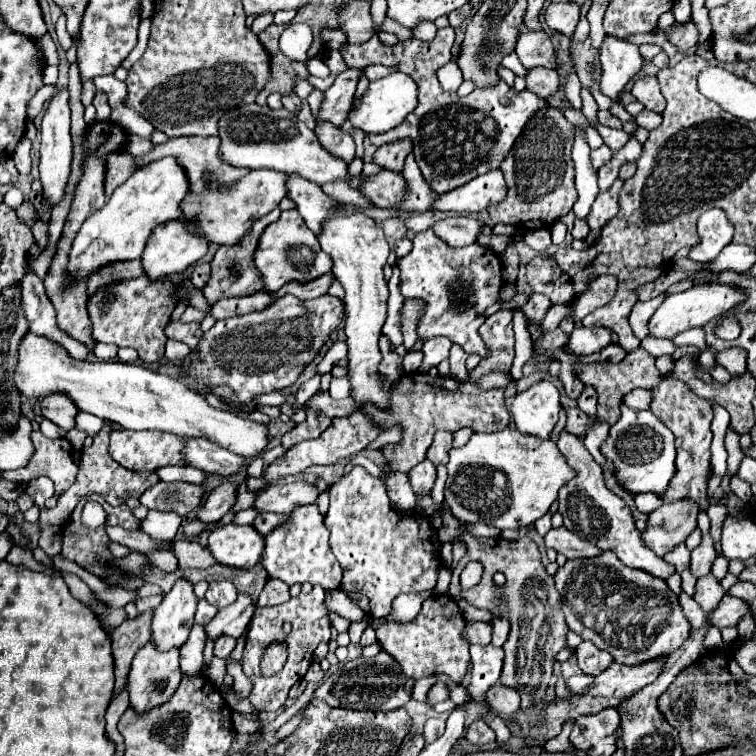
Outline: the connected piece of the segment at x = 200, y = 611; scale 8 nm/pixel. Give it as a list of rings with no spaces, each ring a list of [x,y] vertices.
[[[201,598],[199,600],[199,604],[197,604],[197,612],[195,612],[195,622],[197,624],[201,624],[201,626],[205,626],[213,616],[217,614],[217,610],[215,610],[215,606],[211,606],[205,598]]]

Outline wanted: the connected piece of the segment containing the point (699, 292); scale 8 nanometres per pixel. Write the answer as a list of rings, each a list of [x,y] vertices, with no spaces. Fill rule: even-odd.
[[[707,284],[707,286],[693,286],[685,292],[667,296],[663,300],[663,304],[655,310],[655,314],[651,316],[647,328],[649,328],[649,336],[653,338],[673,338],[679,332],[685,332],[689,328],[697,328],[707,324],[713,318],[721,318],[725,316],[735,304],[743,302],[745,294],[739,288],[731,288],[731,286],[721,286],[721,284]]]

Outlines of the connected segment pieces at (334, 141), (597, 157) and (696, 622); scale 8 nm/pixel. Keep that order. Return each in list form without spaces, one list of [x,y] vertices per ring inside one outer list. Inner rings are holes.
[[[319,124],[319,128],[315,128],[315,132],[317,132],[323,148],[327,148],[327,152],[331,152],[333,156],[351,164],[351,160],[355,156],[355,144],[353,144],[351,134],[343,132],[341,128],[335,128],[333,124]]]
[[[603,144],[601,148],[597,148],[597,150],[593,150],[593,152],[591,152],[591,162],[593,162],[595,170],[599,170],[605,162],[609,162],[611,156],[613,156],[613,152],[611,152],[611,148],[607,148],[605,144]]]
[[[685,592],[679,594],[679,604],[683,608],[683,614],[689,618],[689,624],[693,628],[701,628],[705,624],[705,612],[699,608],[699,604],[695,604],[695,600],[691,596],[687,596]]]

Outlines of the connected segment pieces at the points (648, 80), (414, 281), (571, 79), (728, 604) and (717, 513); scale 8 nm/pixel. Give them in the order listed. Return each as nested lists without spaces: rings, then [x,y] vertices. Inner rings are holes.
[[[643,76],[635,82],[631,94],[645,106],[645,110],[653,110],[657,114],[663,114],[665,110],[665,98],[659,90],[655,76]]]
[[[425,230],[415,234],[413,238],[413,250],[403,256],[397,262],[401,276],[399,276],[399,290],[403,294],[405,300],[423,300],[425,302],[425,312],[419,318],[417,324],[417,336],[425,342],[429,338],[435,336],[445,336],[449,338],[453,344],[461,346],[467,354],[479,354],[481,358],[487,356],[487,346],[483,344],[481,336],[479,336],[479,326],[485,322],[483,312],[497,302],[499,290],[503,286],[503,278],[501,278],[501,258],[497,254],[493,254],[491,250],[483,250],[479,244],[463,246],[463,248],[451,248],[447,246],[441,238],[437,238],[433,234],[433,230]]]
[[[572,69],[569,74],[565,76],[565,80],[563,80],[563,92],[565,92],[565,98],[571,102],[571,106],[573,106],[575,110],[581,110],[579,86],[581,86],[581,82],[579,82],[575,70]]]
[[[725,594],[723,600],[721,600],[721,604],[717,606],[717,610],[709,616],[709,622],[711,622],[711,626],[715,626],[715,628],[737,626],[737,622],[739,622],[745,614],[751,614],[751,608],[749,608],[743,600]]]
[[[715,503],[706,512],[711,520],[709,534],[711,534],[714,542],[718,542],[721,539],[722,527],[728,515],[728,510],[725,505]]]

